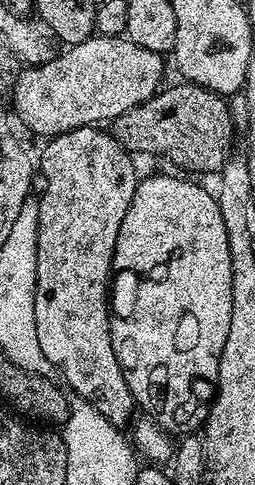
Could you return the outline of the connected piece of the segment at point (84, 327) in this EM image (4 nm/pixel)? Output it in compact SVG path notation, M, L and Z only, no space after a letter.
M87 127L84 129L73 129L67 133L62 133L59 137L49 138L45 142L46 150L42 153L42 165L40 161L40 173L46 176L46 190L42 197L37 198L38 202L38 250L36 251L36 339L40 339L40 351L44 351L46 358L58 369L61 380L66 380L70 384L69 392L74 397L82 397L108 423L119 427L126 427L131 424L130 416L136 413L136 402L128 383L124 379L124 371L116 359L116 351L112 351L112 335L110 334L110 315L112 312L111 302L108 294L112 289L112 266L114 264L114 252L116 251L116 239L120 235L120 223L124 215L128 215L128 207L134 198L134 192L138 186L139 174L134 174L135 158L131 156L127 149L117 141L117 139L102 127Z

